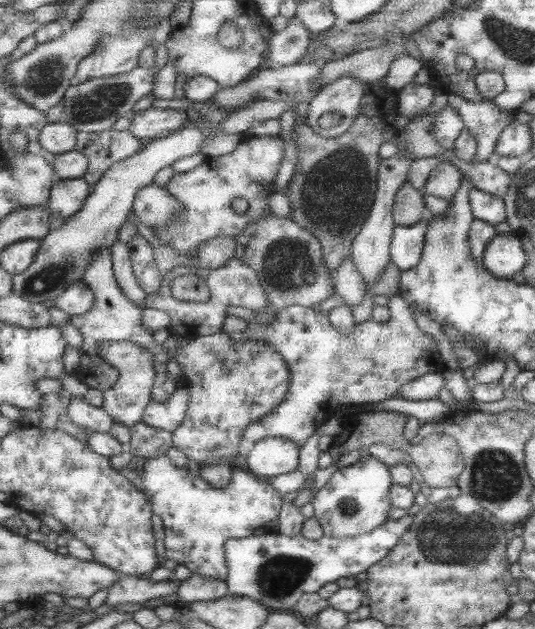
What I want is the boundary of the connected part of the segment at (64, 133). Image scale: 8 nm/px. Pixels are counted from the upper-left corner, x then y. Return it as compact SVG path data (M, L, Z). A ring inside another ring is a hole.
M63 121L47 123L40 129L37 136L37 143L45 151L52 153L54 156L60 153L71 151L75 147L75 138L77 130L72 125Z

